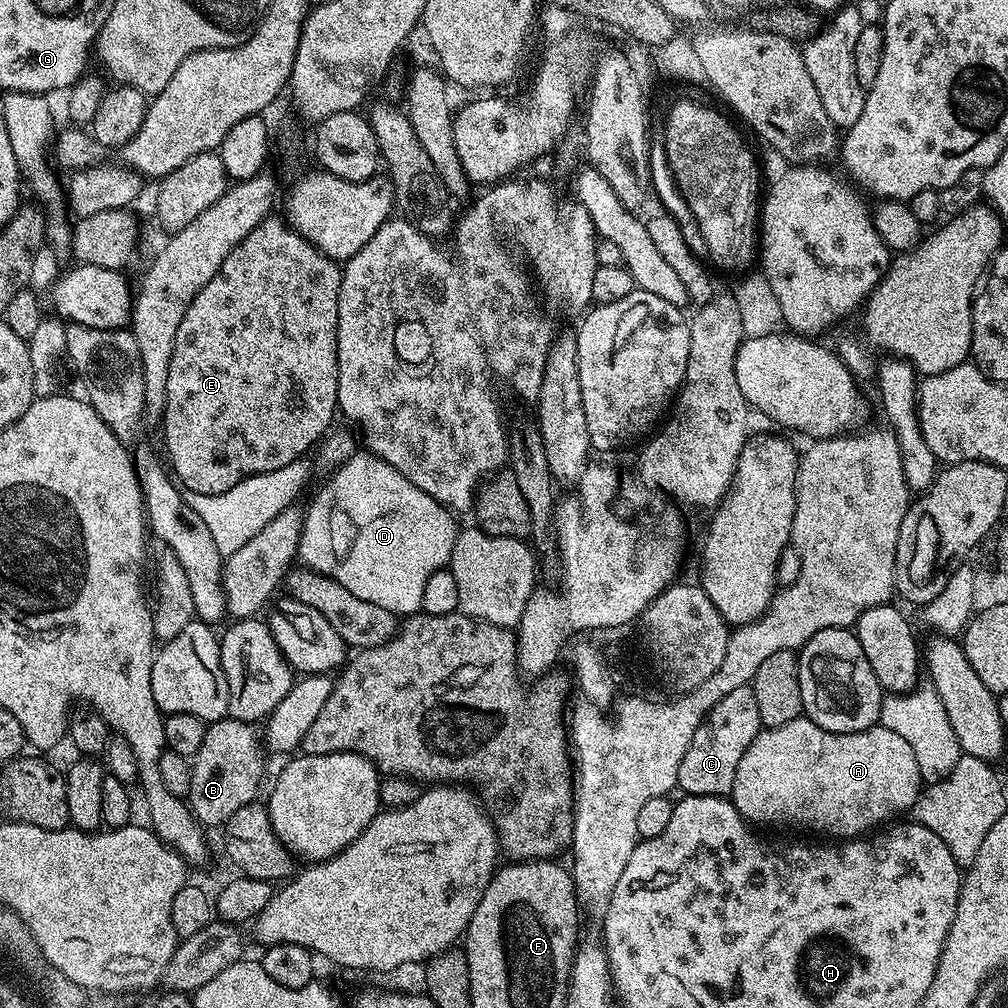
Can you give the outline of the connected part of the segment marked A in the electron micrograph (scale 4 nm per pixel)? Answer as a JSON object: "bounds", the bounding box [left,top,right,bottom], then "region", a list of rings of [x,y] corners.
{"bounds":[730,714,921,838],"region":[[[801,714],[794,722],[786,722],[786,726],[764,728],[750,742],[742,762],[738,762],[730,799],[738,814],[753,826],[793,824],[796,828],[821,832],[824,838],[860,838],[900,818],[895,816],[903,812],[905,815],[921,791],[914,750],[894,730],[877,726],[861,732],[831,732]]]}

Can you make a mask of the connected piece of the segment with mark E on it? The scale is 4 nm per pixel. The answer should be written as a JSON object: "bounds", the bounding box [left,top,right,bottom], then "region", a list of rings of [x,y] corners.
{"bounds":[162,218,342,496],"region":[[[269,218],[261,222],[222,262],[218,274],[198,290],[178,334],[174,337],[174,355],[170,357],[170,379],[166,382],[166,406],[162,421],[164,448],[168,451],[167,463],[175,479],[189,493],[197,492],[203,496],[222,494],[230,486],[238,486],[246,477],[278,470],[290,462],[307,457],[308,451],[315,449],[323,441],[326,433],[333,427],[332,419],[337,419],[338,409],[338,354],[336,353],[336,335],[338,334],[338,290],[342,268],[337,261],[323,256],[306,238],[302,238],[283,219]]]}

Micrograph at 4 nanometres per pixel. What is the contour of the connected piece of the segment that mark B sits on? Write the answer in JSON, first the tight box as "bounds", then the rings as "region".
{"bounds":[186,718,266,826],"region":[[[225,718],[208,724],[202,746],[190,757],[192,773],[186,803],[201,825],[222,826],[242,806],[253,803],[264,780],[266,748],[255,723]]]}

